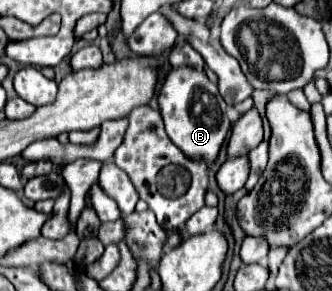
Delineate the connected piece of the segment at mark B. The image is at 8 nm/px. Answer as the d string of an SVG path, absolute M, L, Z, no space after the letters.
M170 69L164 77L164 85L158 93L160 111L164 117L166 133L172 137L172 143L182 149L182 153L190 159L202 159L208 169L216 163L220 147L230 135L232 123L228 117L230 107L220 97L220 91L206 77L202 69Z

